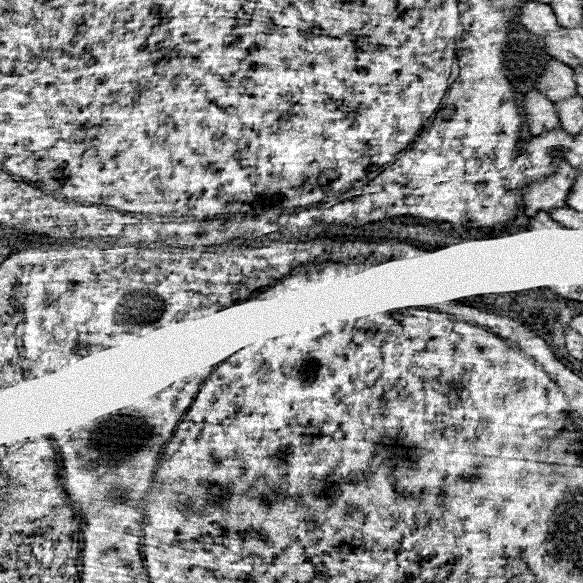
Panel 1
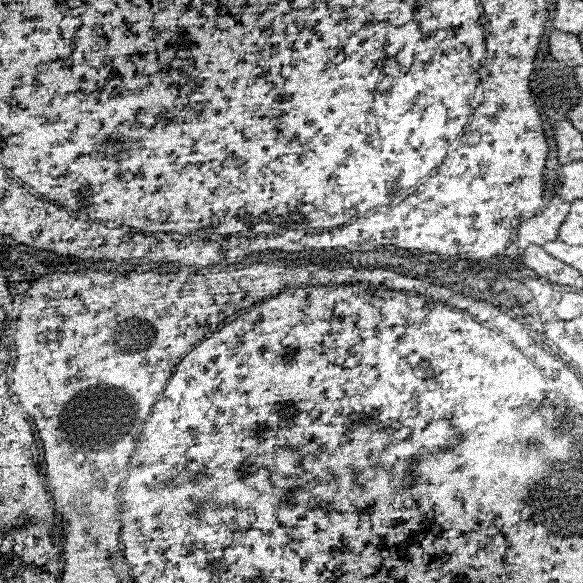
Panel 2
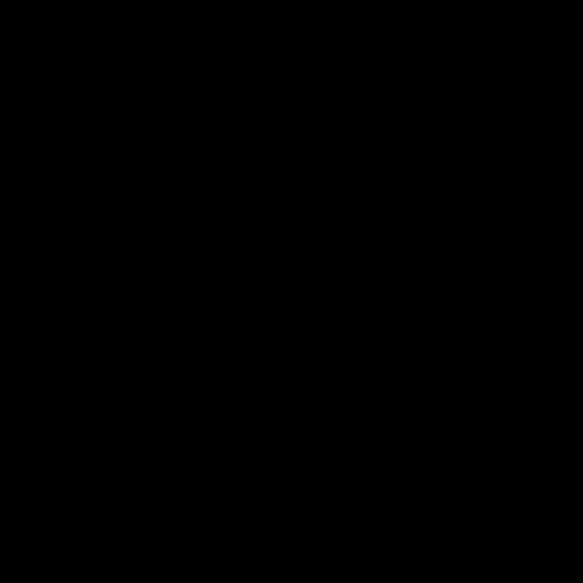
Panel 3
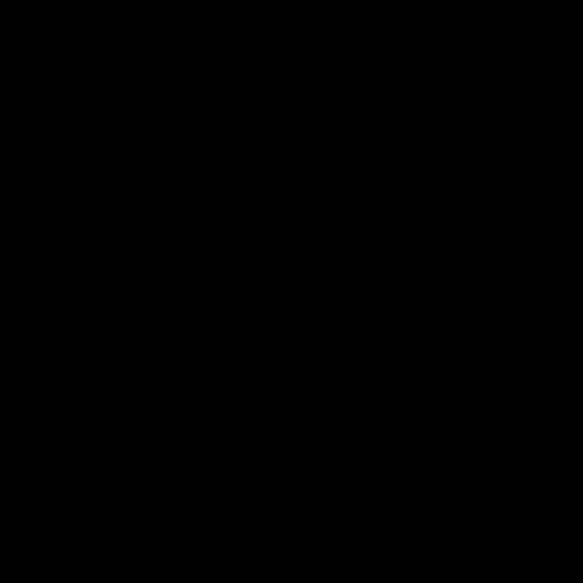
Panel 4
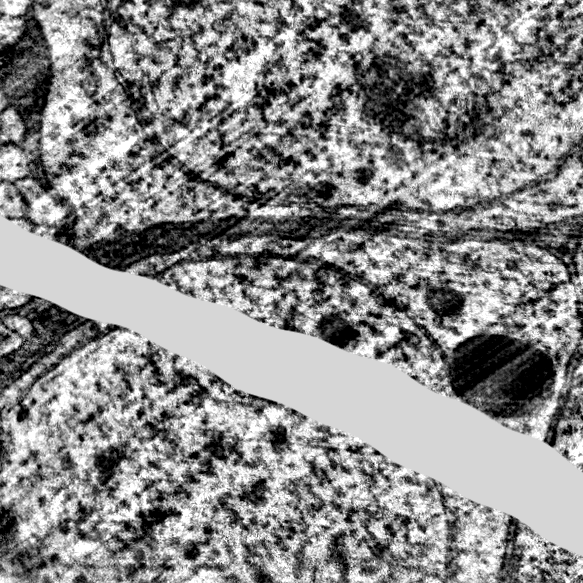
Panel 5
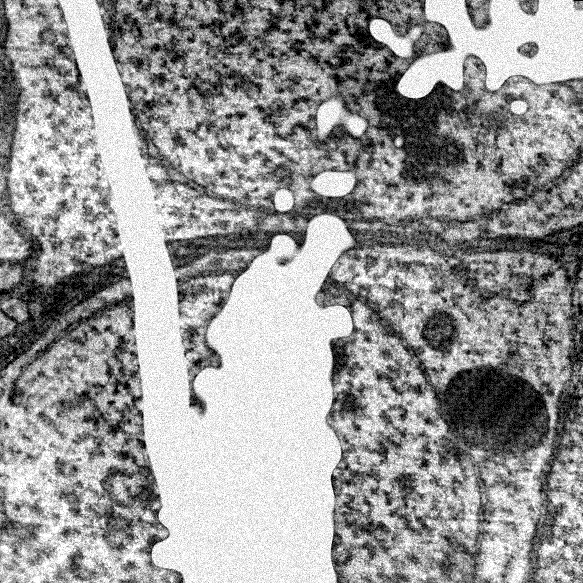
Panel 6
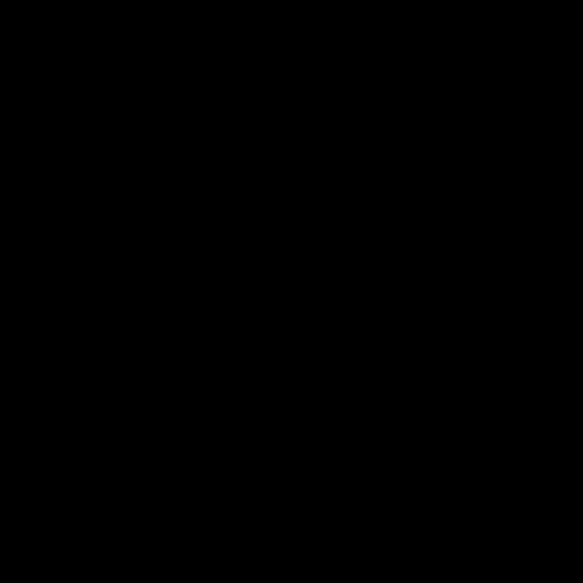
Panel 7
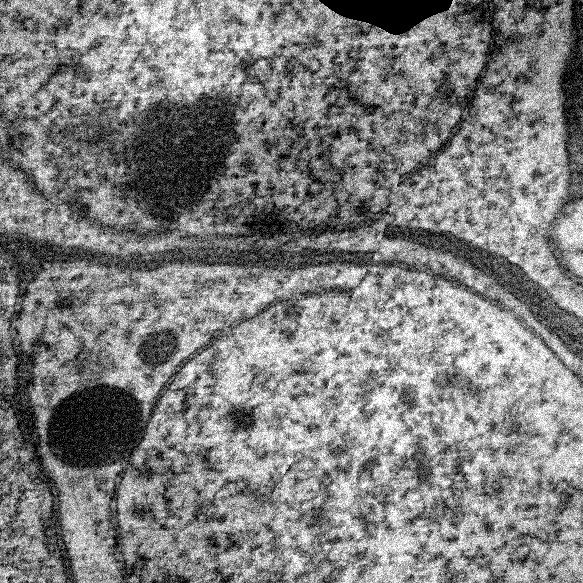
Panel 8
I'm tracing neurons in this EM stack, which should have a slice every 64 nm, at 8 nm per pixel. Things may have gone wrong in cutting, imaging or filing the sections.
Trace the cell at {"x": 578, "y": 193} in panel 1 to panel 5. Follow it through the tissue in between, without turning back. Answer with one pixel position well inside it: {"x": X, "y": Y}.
{"x": 4, "y": 203}

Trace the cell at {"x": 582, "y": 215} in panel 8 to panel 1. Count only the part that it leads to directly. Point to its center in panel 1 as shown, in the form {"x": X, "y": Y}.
{"x": 546, "y": 196}

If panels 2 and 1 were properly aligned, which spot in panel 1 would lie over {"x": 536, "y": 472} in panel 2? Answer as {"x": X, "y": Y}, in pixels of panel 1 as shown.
{"x": 561, "y": 503}

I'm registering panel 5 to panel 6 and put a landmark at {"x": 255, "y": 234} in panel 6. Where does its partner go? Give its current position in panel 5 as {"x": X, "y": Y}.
{"x": 239, "y": 220}

